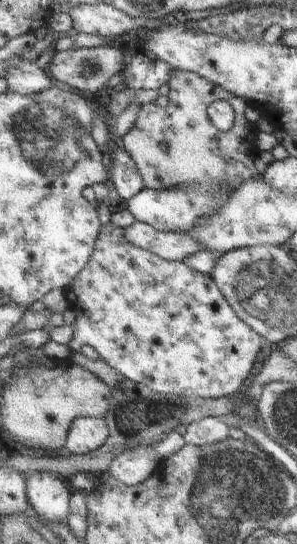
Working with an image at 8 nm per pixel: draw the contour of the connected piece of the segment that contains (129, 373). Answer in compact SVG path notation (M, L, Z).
M111 222L102 226L93 258L65 290L75 313L76 329L68 347L80 354L81 345L90 345L122 375L161 394L184 395L190 399L235 395L250 382L260 349L271 345L237 314L210 274L190 269L183 262L166 260L130 243L130 239L126 239L126 228Z

